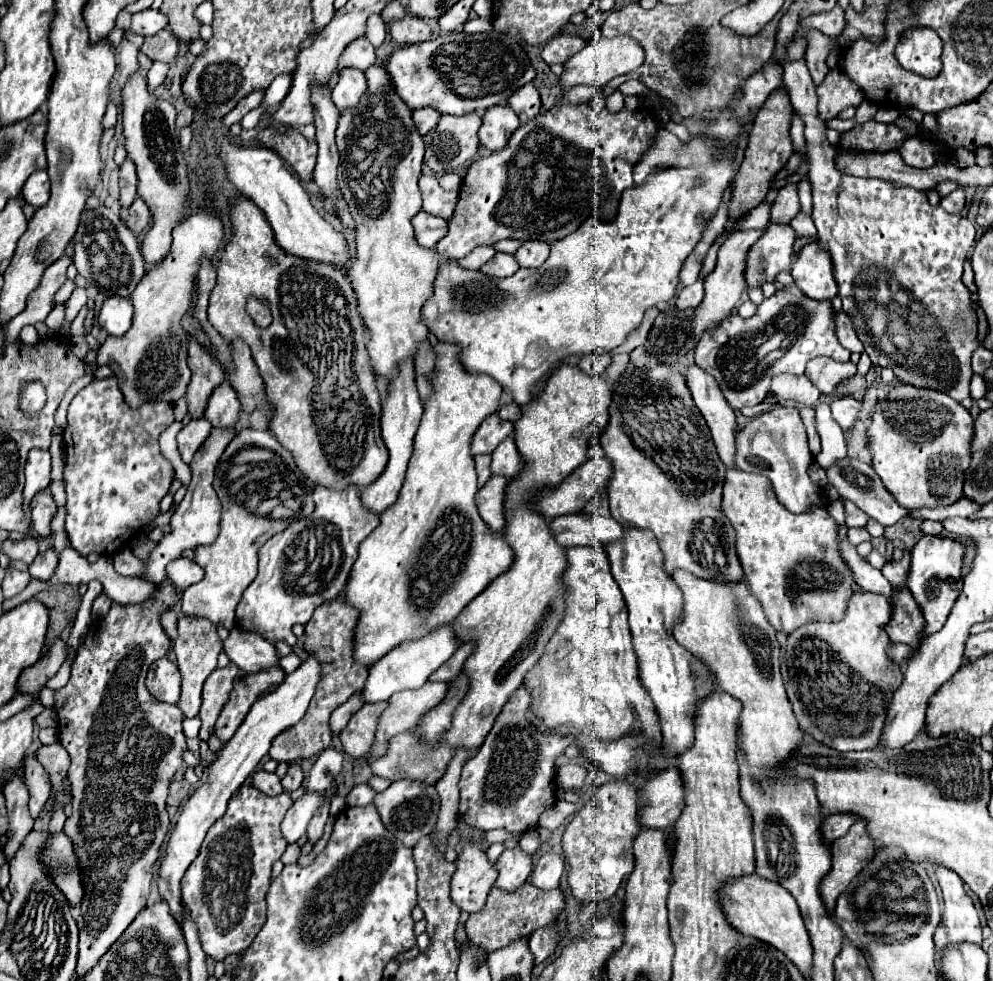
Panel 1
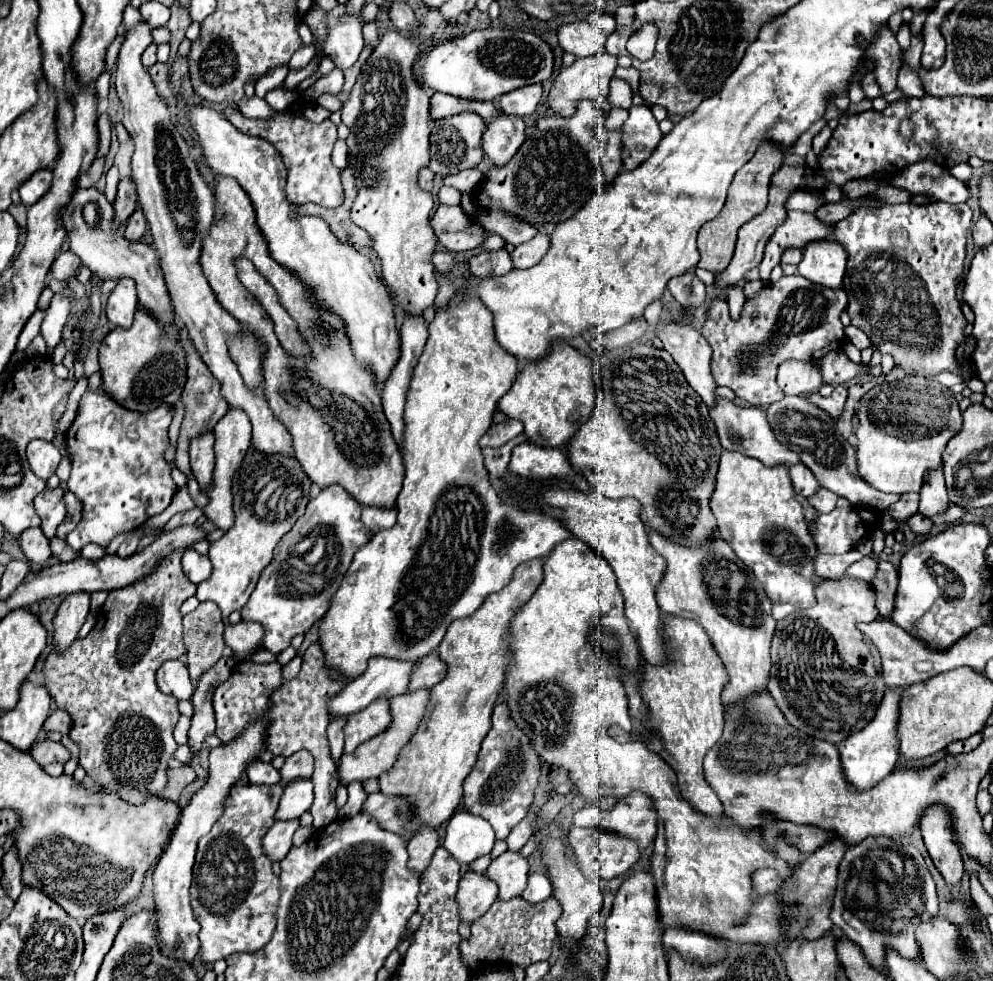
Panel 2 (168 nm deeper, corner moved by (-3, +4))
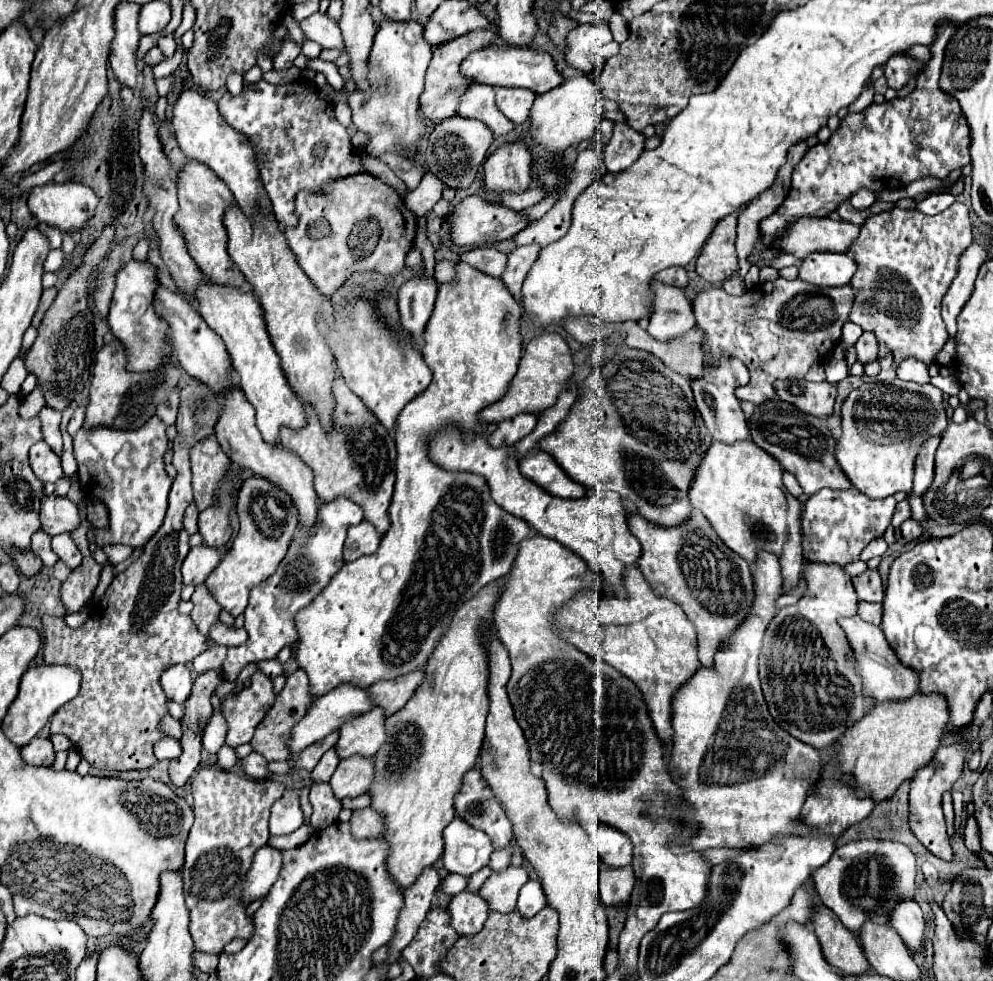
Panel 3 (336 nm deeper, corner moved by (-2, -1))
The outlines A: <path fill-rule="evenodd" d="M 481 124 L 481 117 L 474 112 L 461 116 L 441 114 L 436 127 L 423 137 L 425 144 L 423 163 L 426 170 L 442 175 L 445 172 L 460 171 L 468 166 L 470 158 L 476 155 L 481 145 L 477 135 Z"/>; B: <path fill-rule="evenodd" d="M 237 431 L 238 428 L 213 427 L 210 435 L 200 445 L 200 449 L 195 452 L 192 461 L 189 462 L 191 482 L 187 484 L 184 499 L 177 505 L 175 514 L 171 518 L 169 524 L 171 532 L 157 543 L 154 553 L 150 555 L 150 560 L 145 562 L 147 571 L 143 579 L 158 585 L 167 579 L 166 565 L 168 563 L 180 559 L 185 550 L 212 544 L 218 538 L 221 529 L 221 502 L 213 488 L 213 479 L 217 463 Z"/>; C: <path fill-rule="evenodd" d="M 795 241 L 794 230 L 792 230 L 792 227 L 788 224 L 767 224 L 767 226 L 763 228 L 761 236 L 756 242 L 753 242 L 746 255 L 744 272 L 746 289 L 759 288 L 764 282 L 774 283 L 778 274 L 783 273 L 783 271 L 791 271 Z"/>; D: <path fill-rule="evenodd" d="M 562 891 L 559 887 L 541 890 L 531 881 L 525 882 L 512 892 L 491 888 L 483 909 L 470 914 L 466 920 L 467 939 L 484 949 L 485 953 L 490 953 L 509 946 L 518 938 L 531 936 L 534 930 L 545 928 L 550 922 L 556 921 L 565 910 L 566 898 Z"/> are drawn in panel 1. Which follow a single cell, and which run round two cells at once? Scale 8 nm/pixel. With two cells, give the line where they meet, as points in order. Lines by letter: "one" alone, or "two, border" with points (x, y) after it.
A: one
B: one
C: one
D: one

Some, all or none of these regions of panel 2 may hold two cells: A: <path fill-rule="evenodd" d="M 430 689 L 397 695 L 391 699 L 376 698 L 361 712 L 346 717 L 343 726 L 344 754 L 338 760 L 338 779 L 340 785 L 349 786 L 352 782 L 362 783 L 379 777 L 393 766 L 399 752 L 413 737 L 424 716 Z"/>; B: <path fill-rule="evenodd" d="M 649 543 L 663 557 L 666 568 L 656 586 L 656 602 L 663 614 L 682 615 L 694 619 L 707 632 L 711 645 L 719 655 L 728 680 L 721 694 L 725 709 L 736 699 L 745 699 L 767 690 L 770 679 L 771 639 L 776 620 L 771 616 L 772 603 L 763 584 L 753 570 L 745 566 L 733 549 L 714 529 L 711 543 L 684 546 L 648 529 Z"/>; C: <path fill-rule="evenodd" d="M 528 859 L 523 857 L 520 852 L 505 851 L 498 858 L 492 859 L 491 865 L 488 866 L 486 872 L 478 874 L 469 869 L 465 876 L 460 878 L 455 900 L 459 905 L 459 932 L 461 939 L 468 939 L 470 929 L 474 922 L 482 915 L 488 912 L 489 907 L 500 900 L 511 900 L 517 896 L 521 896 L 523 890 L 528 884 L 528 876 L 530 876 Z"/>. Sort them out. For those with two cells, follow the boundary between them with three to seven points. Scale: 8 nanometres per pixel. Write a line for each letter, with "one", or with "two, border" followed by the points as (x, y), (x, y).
A: two, border (389, 701), (391, 715), (389, 727), (363, 741), (351, 752), (344, 753)
B: one
C: two, border (484, 873), (497, 887), (498, 898)

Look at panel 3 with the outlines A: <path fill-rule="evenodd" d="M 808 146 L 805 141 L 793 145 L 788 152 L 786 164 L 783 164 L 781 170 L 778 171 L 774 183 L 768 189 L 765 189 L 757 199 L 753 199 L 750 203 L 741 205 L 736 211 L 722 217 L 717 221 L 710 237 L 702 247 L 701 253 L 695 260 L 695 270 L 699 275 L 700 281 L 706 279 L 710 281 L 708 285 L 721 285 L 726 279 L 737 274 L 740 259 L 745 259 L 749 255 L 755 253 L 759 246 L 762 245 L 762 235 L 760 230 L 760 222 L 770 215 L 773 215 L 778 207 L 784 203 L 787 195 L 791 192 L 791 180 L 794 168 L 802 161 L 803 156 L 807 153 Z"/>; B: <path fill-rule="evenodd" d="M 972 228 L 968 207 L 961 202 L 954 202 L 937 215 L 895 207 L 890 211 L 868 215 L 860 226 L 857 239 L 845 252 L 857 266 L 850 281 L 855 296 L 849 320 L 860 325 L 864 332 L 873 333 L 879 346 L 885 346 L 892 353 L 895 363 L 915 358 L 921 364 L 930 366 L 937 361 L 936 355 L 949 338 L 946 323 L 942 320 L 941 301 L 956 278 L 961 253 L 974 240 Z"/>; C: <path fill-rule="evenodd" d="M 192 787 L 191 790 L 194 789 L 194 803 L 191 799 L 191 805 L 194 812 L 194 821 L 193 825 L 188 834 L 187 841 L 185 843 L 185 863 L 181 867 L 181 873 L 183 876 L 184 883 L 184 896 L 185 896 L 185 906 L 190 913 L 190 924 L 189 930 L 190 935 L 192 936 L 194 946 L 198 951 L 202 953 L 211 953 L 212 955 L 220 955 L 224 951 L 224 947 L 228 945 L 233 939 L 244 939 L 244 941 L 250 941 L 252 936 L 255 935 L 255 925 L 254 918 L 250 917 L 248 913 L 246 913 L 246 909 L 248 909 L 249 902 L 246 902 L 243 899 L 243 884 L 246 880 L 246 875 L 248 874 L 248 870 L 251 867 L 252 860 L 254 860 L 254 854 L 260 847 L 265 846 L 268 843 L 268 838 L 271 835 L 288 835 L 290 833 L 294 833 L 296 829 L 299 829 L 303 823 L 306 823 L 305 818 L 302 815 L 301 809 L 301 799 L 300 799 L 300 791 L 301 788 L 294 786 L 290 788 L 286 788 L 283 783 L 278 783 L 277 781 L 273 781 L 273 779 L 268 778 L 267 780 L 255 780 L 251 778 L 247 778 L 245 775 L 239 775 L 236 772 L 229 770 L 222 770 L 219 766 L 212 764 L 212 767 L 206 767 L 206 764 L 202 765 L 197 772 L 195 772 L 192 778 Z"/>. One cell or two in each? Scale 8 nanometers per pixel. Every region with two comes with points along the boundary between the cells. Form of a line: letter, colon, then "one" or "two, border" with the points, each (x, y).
A: two, border (747, 204), (739, 213), (736, 221), (734, 247), (736, 256), (739, 259)
B: one
C: two, border (287, 788), (271, 805), (268, 818), (268, 831), (271, 834)

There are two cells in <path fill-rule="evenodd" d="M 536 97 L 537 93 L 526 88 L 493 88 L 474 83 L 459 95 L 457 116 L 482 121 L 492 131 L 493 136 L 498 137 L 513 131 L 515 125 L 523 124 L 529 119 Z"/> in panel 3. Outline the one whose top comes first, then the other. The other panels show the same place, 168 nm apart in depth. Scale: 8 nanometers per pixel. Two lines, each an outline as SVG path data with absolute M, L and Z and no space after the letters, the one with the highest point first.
M470 84L459 95L457 116L482 121L492 131L494 137L513 131L515 124L498 109L495 88L489 85Z
M495 88L495 101L498 109L515 125L529 119L530 110L537 93L526 88Z

